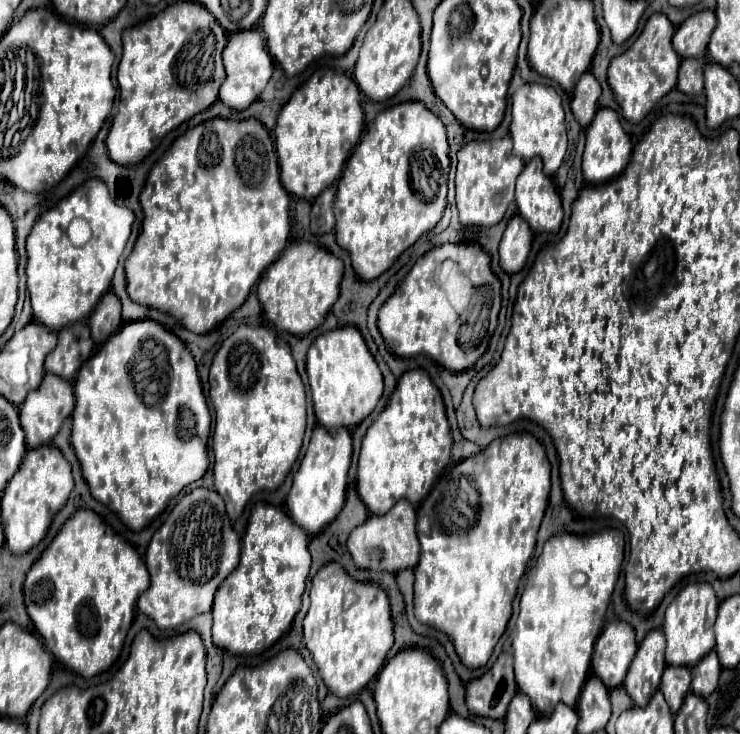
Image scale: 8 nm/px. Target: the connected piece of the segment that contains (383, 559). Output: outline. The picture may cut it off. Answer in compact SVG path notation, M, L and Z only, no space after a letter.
M400 500L392 512L384 516L370 516L364 524L356 526L348 536L348 552L360 570L374 572L392 572L414 568L420 560L420 542L416 536L416 508L408 504L408 500Z

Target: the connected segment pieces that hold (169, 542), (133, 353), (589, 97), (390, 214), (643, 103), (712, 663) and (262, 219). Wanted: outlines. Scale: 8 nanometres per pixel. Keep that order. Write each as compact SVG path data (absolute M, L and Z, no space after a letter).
M196 488L184 496L178 506L170 512L168 520L156 530L152 542L146 550L146 568L150 572L150 588L140 596L138 610L156 622L160 630L174 630L180 624L212 610L214 594L224 578L236 568L240 560L240 538L232 530L230 518L224 510L224 500L220 494L208 488Z
M138 320L126 324L102 350L98 350L84 368L80 368L74 384L76 406L72 412L70 444L82 464L84 480L92 496L108 506L134 532L146 528L158 514L168 508L172 496L182 488L200 480L208 470L208 436L210 408L200 386L194 358L190 350L154 320Z
M584 72L584 76L578 80L574 96L572 96L572 112L574 118L582 128L588 128L598 112L598 98L602 90L598 80L592 76L592 72Z
M404 102L386 108L366 128L352 160L348 160L342 178L338 180L334 202L336 242L350 252L352 268L364 282L376 280L384 274L396 258L410 248L422 234L432 230L448 204L448 142L442 120L430 112L422 102Z
M652 14L638 40L610 62L608 84L622 108L624 118L632 124L638 124L652 110L652 106L676 86L680 56L672 48L672 36L674 26L670 20L664 14Z
M712 650L708 656L704 656L704 660L700 660L700 664L696 664L696 668L692 668L692 692L696 692L700 698L708 698L718 686L720 670L722 666L718 656Z
M214 118L208 120L196 128L190 128L188 132L184 132L166 152L166 156L150 170L146 186L140 194L140 204L144 210L144 222L142 222L142 232L136 240L136 246L132 250L132 254L126 260L126 280L128 280L128 296L142 306L148 308L156 308L162 310L170 316L174 316L186 330L196 332L196 334L208 334L210 330L214 330L220 322L224 322L236 308L240 308L252 286L260 280L260 276L264 274L264 270L268 268L268 264L272 264L280 252L284 250L286 242L288 242L288 234L290 234L290 196L286 194L286 190L280 184L280 172L278 172L278 160L276 160L276 152L274 152L274 142L268 134L266 128L262 128L260 122L256 120L244 120L244 122L234 122L234 120L222 120L222 118Z

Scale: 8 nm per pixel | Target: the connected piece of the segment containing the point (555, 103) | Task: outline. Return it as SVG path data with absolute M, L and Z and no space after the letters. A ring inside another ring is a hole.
M524 84L522 88L518 88L516 94L512 96L510 136L514 140L516 156L520 156L524 160L540 156L544 162L544 172L548 176L554 176L554 172L562 166L564 154L568 148L564 110L562 110L562 100L560 100L558 92L554 88L542 86L542 84Z

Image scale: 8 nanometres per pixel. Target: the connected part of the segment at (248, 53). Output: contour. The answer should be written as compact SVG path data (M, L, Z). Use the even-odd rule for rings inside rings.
M252 28L232 34L224 48L224 66L226 66L226 80L220 88L220 100L232 110L246 110L254 100L258 100L258 96L262 94L272 76L272 58L266 50L262 32Z

